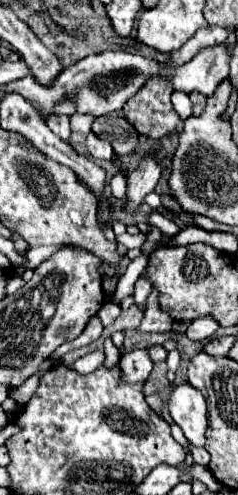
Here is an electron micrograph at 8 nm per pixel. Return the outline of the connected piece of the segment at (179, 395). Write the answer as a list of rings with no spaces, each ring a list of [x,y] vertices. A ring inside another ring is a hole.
[[[179,383],[169,395],[167,409],[175,425],[181,427],[183,435],[193,443],[205,445],[205,429],[207,429],[207,403],[199,389],[189,383]]]

